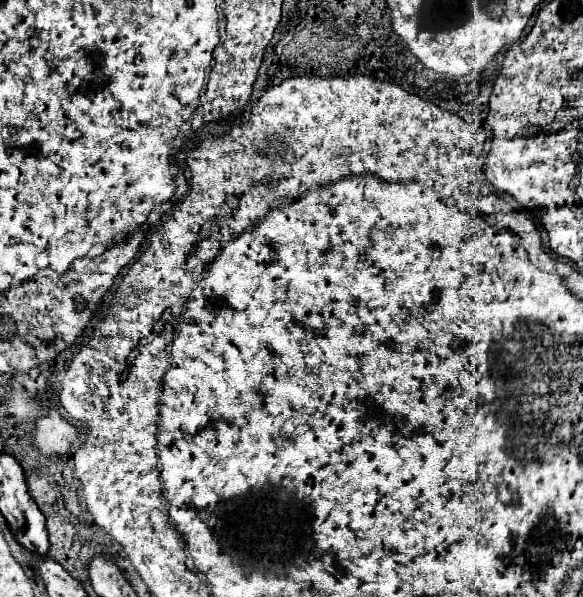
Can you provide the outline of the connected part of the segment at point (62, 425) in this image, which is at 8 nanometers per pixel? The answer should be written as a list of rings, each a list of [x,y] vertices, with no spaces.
[[[49,411],[45,417],[37,421],[35,445],[39,451],[47,455],[63,455],[69,451],[75,439],[79,439],[79,429],[65,421],[59,411]]]

